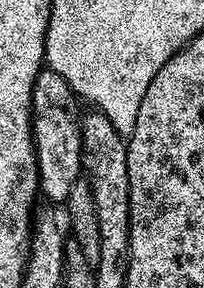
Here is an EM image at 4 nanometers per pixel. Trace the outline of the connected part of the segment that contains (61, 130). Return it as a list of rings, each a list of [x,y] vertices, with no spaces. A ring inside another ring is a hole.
[[[47,67],[37,72],[34,87],[29,90],[29,99],[38,189],[43,198],[45,196],[54,203],[63,204],[82,173],[80,117],[78,113],[76,115],[78,99],[66,79]]]

